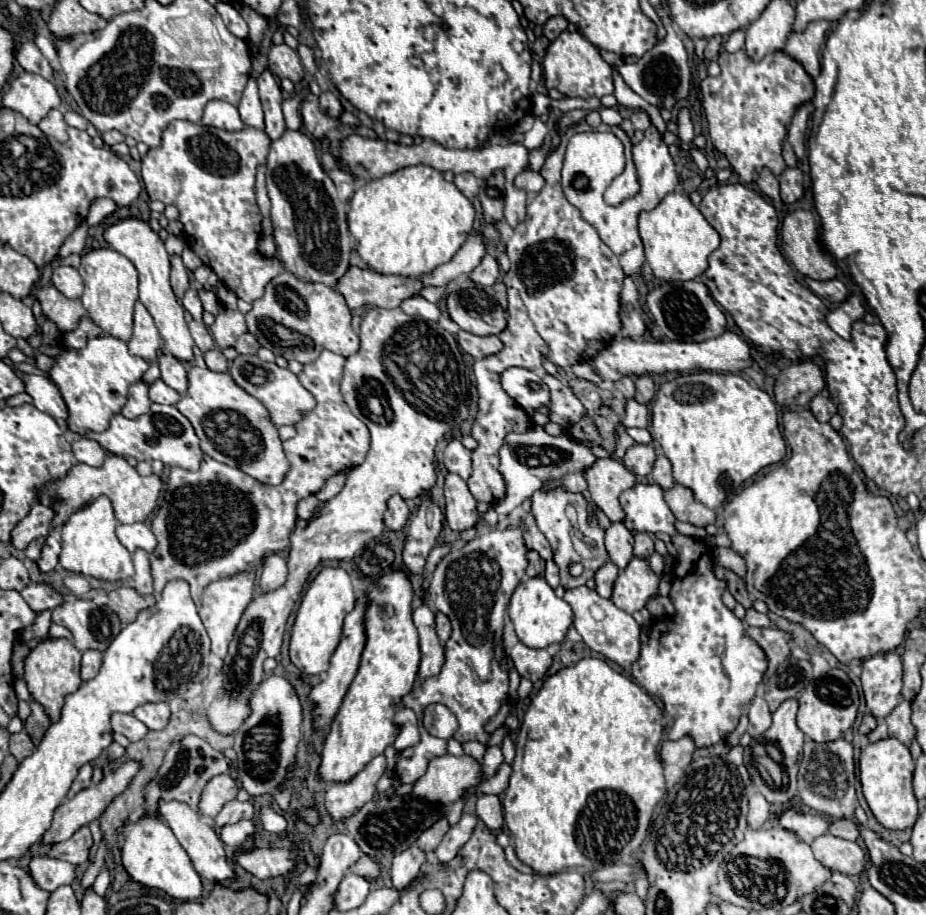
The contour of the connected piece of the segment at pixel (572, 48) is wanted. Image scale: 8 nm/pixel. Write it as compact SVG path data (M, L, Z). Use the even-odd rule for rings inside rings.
M563 32L557 40L551 42L543 58L545 86L559 90L561 94L569 98L573 96L603 98L607 94L613 94L613 76L611 74L613 74L613 68L601 58L599 50L589 40L585 40L579 32Z

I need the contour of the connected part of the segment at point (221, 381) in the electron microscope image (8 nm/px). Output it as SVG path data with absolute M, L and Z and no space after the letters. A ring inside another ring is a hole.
M191 366L187 370L187 380L187 394L175 404L175 408L193 424L205 456L235 466L263 484L281 484L289 470L289 460L285 458L277 428L269 420L267 408L237 386L227 372L221 374L205 366Z

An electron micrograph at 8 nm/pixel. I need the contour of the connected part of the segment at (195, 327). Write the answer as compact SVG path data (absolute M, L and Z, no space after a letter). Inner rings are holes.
M191 320L189 330L191 330L191 336L193 336L193 340L195 340L195 344L197 344L197 348L201 352L207 352L207 350L211 350L215 346L215 342L213 342L213 338L211 338L211 334L209 334L205 324Z

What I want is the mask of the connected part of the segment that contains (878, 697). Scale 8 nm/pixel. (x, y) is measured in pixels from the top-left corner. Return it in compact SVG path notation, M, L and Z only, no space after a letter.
M897 652L877 654L863 662L861 686L867 708L881 720L901 702L903 664Z

